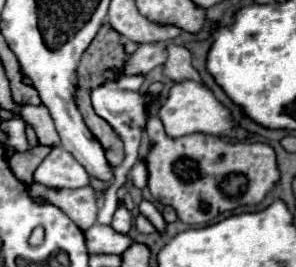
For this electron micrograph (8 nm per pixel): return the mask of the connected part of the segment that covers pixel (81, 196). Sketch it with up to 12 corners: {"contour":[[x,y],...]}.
{"contour":[[32,184],[36,202],[60,208],[80,230],[96,222],[90,186],[46,188]]}

